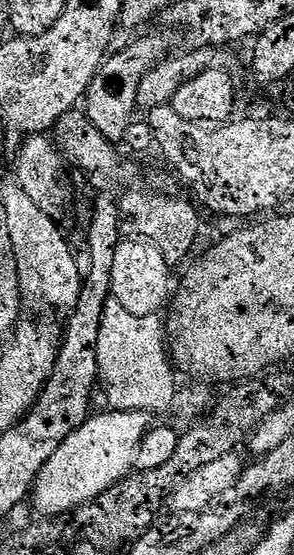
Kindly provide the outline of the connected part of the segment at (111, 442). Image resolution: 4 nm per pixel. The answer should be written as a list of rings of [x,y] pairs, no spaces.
[[[111,409],[105,410],[105,412],[105,415],[93,414],[82,426],[74,429],[74,433],[70,433],[70,437],[66,437],[66,441],[62,441],[62,445],[58,447],[54,457],[50,457],[50,461],[46,461],[46,465],[38,473],[36,482],[32,484],[30,503],[33,503],[44,514],[41,516],[60,517],[56,515],[64,515],[67,511],[82,506],[83,503],[91,504],[99,495],[106,493],[136,471],[138,449],[142,445],[144,434],[150,429],[149,412]]]

